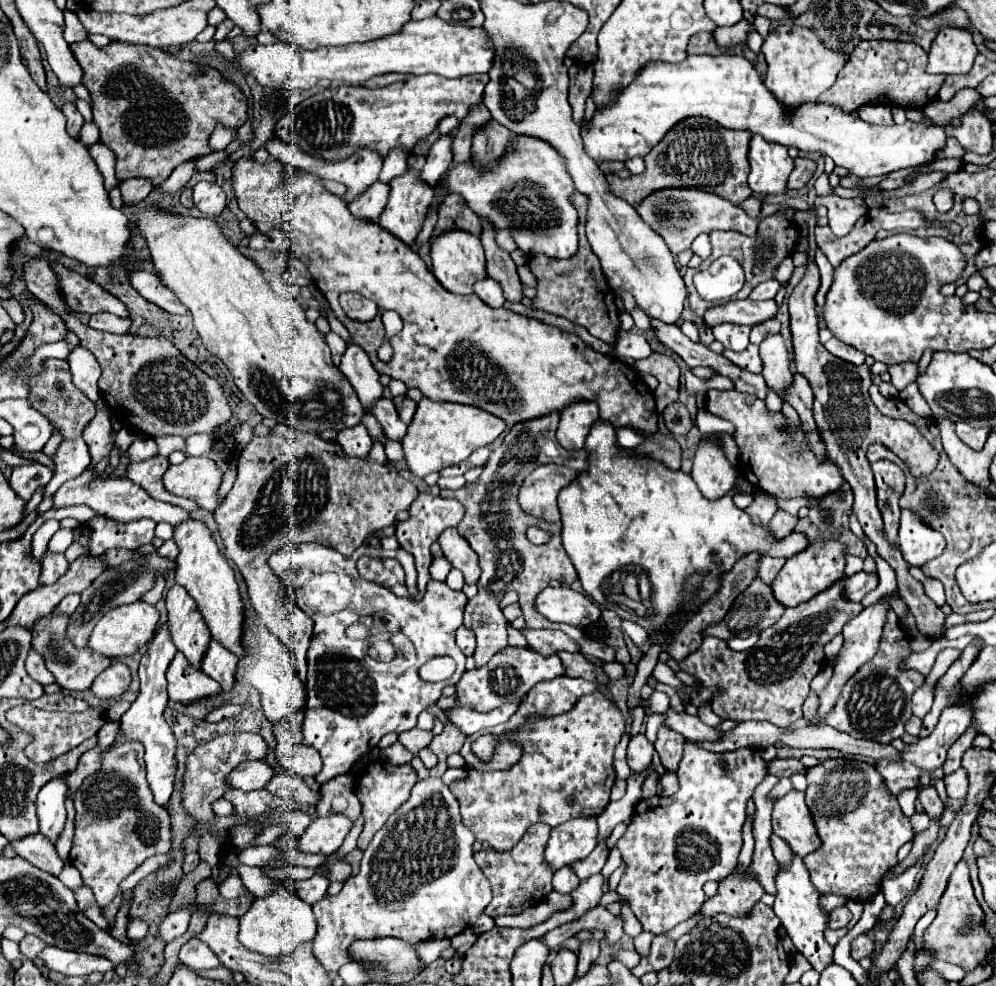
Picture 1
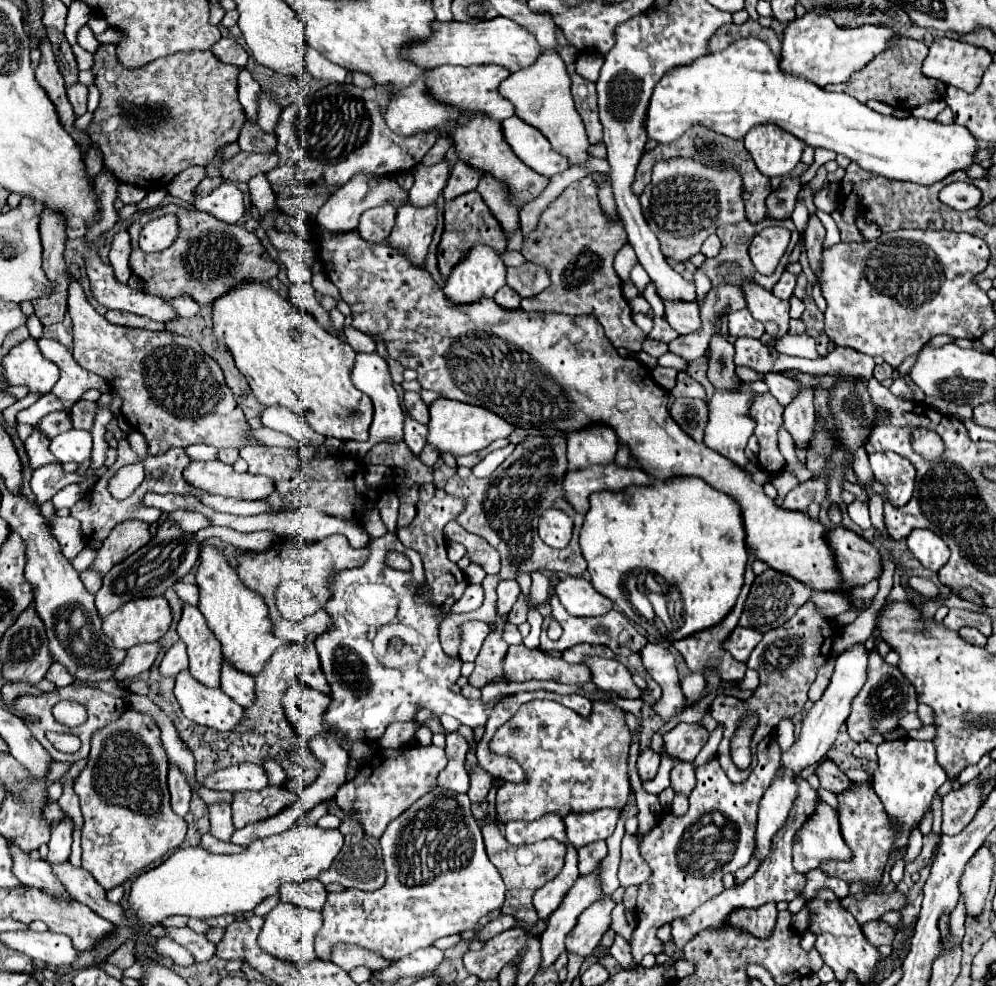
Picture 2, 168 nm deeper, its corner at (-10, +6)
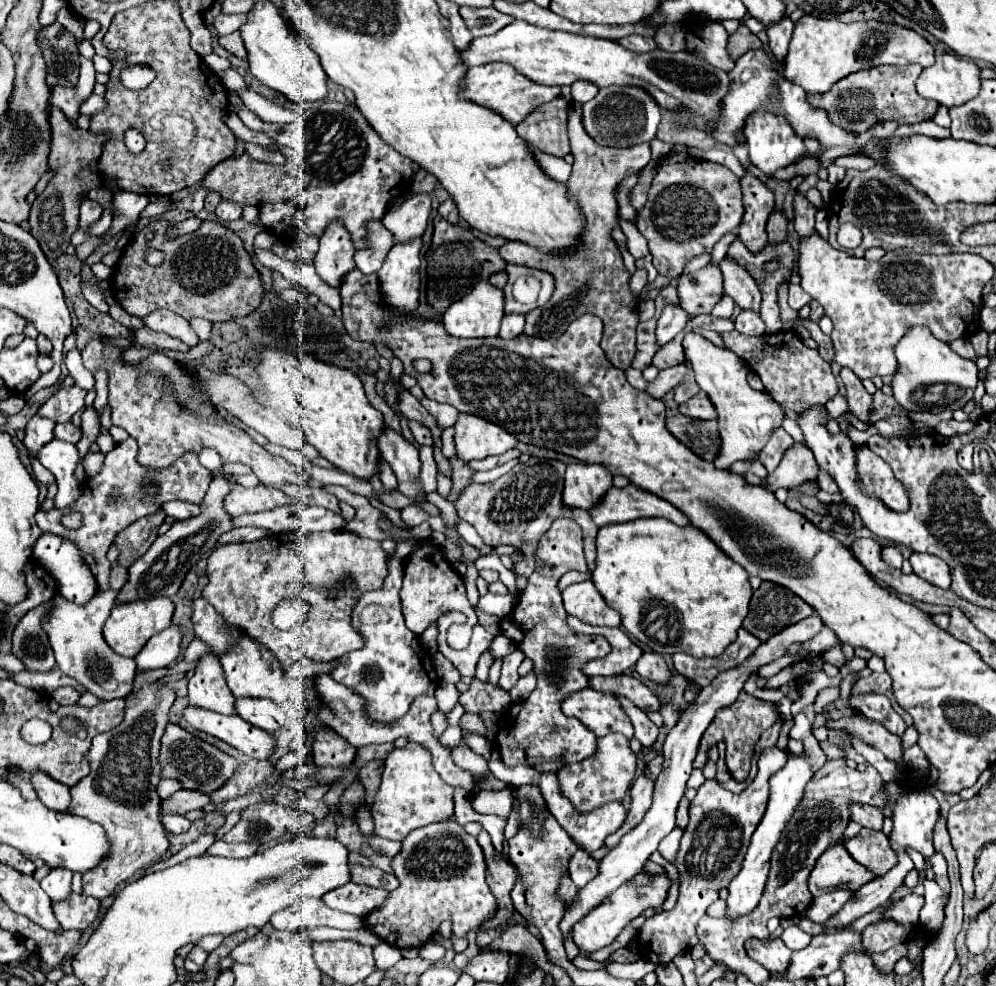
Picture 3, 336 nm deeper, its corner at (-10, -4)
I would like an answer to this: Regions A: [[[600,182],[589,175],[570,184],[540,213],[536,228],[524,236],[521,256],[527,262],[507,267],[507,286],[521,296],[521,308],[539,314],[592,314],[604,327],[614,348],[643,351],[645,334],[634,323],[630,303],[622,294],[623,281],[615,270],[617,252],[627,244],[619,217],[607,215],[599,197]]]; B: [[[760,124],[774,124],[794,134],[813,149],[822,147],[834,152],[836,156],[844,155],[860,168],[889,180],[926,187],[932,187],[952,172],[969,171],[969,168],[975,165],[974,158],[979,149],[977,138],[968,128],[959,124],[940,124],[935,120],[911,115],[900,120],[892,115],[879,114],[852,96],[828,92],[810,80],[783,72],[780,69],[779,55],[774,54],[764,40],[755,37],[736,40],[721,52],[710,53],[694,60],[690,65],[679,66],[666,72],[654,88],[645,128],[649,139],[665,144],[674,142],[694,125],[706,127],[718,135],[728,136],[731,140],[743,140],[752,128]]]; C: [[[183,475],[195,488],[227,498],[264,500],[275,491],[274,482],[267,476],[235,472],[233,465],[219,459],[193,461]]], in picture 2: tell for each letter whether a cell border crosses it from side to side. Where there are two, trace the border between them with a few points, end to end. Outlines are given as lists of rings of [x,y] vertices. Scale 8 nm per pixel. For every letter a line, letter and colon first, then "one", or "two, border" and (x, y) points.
A: two, border (527, 262), (533, 261), (544, 265), (550, 276), (550, 284), (535, 295), (521, 299)
B: one
C: one

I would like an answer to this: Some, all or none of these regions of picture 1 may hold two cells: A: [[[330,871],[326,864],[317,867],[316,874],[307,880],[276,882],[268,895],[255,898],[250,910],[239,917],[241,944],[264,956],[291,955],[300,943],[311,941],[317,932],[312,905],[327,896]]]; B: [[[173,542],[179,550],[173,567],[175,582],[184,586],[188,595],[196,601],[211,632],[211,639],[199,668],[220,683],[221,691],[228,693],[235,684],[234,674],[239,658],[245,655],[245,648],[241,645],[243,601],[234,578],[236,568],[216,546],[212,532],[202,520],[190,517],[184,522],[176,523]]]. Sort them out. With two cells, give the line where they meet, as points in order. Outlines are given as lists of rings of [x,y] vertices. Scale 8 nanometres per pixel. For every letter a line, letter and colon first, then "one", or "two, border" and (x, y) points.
A: two, border (286, 882), (302, 899), (311, 905)
B: two, border (211, 639), (216, 639), (239, 657)

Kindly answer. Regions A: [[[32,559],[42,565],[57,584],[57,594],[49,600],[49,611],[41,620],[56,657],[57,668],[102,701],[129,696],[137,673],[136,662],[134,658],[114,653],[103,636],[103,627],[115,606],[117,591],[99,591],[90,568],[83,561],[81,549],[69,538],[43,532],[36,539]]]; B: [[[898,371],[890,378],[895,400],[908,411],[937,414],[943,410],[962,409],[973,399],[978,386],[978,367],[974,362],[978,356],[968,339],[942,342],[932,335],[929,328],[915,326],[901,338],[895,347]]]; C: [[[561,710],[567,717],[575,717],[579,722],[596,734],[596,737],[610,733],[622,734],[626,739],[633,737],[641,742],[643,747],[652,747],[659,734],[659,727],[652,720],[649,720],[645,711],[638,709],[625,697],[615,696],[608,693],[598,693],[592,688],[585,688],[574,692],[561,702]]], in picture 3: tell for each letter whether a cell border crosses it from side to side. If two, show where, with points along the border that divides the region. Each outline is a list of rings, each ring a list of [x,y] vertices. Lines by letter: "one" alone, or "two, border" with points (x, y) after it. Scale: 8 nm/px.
A: two, border (98, 591), (89, 600), (81, 604), (57, 594)
B: two, border (949, 343), (949, 347), (954, 352), (973, 361)
C: two, border (617, 696), (616, 699), (619, 705), (632, 724), (634, 736)

